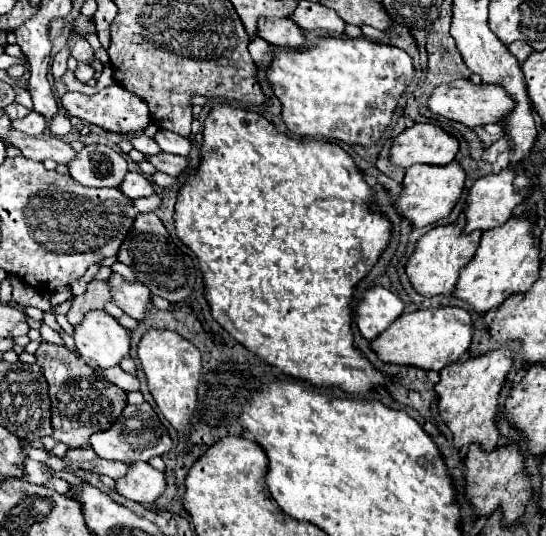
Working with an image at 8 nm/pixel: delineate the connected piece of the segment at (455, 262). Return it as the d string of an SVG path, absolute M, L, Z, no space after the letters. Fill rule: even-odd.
M459 218L453 224L437 226L429 230L415 246L413 256L407 262L407 276L413 288L423 296L437 296L437 294L453 294L457 286L457 278L461 268L475 256L477 246L481 242L481 230L473 234L465 234L465 218Z

